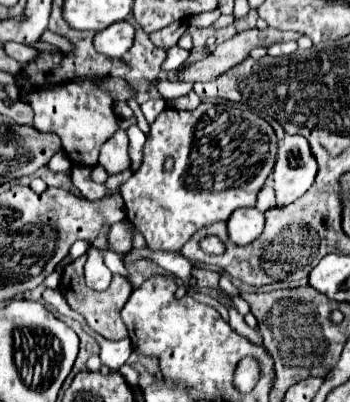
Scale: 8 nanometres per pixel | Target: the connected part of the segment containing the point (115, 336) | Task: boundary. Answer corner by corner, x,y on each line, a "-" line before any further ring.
82,255
82,257
74,259
70,265
64,267
62,279
60,279
60,293
66,297
68,305
86,319
90,329
94,329
102,337
106,337
110,341
120,341
120,339
128,337
126,325
120,319
120,311
122,311
124,303
128,301
128,297
132,293
130,281
126,277
122,277
122,275
114,275
114,279
112,279
112,283
110,283
110,287
106,291
94,291
94,289
86,287
86,283
84,283
84,263
86,263
86,257

